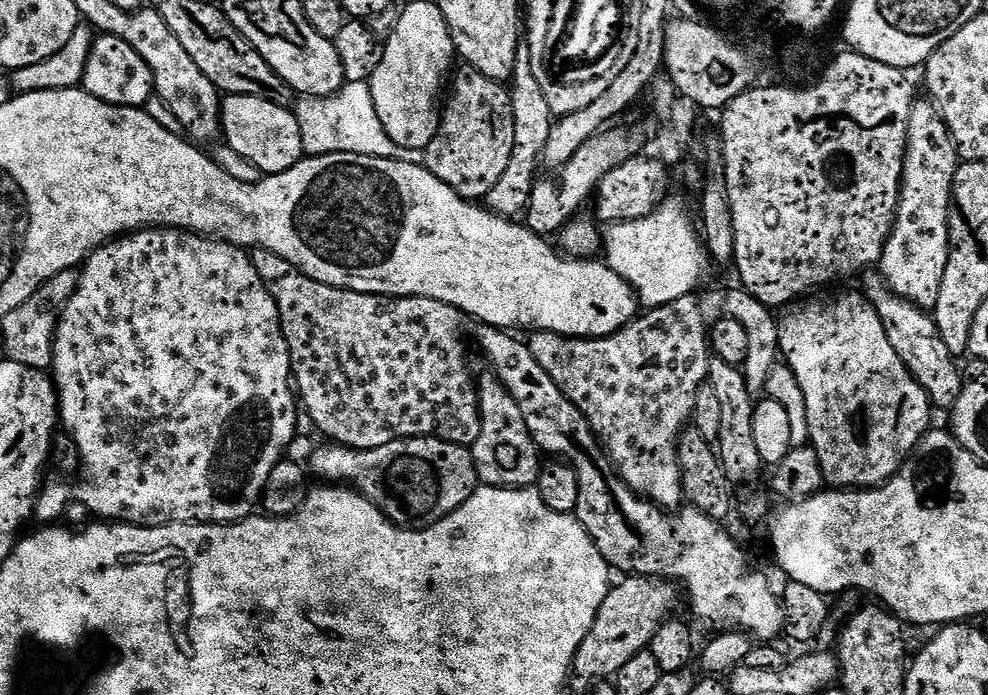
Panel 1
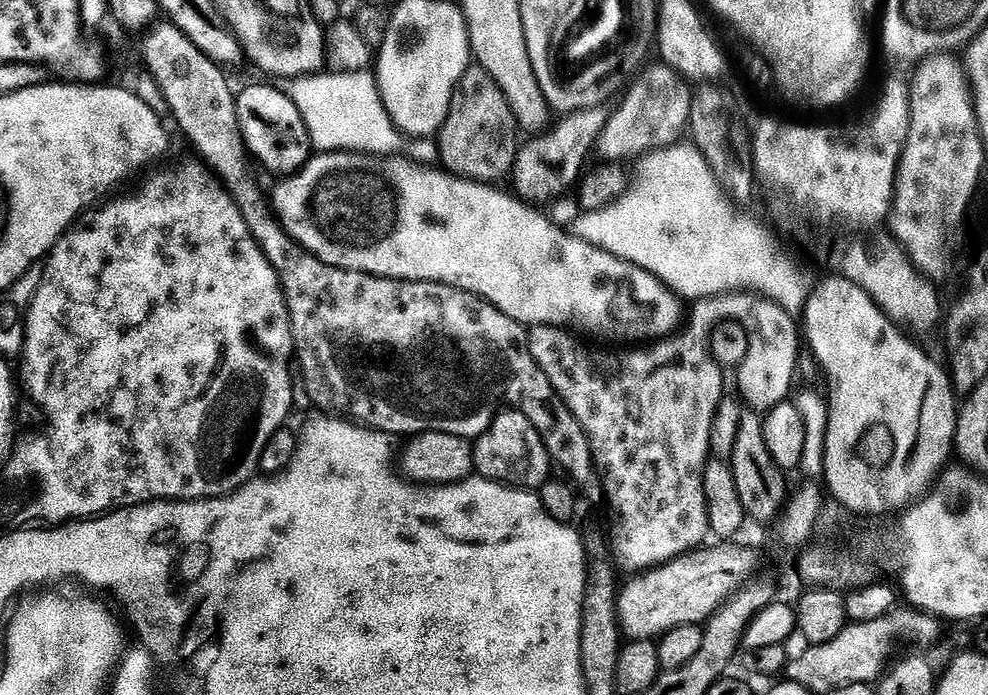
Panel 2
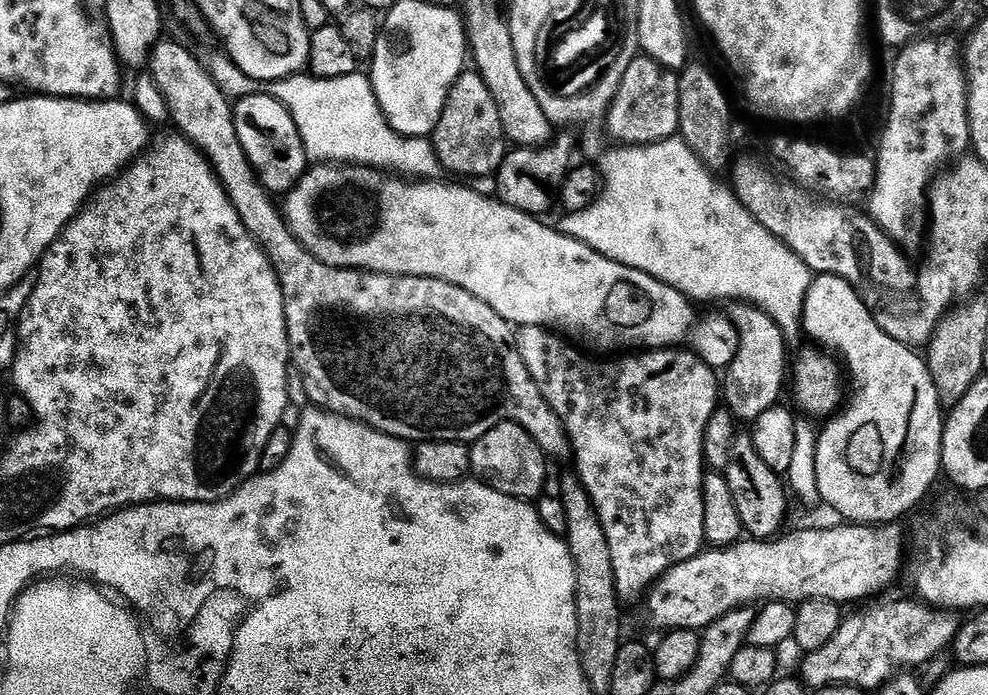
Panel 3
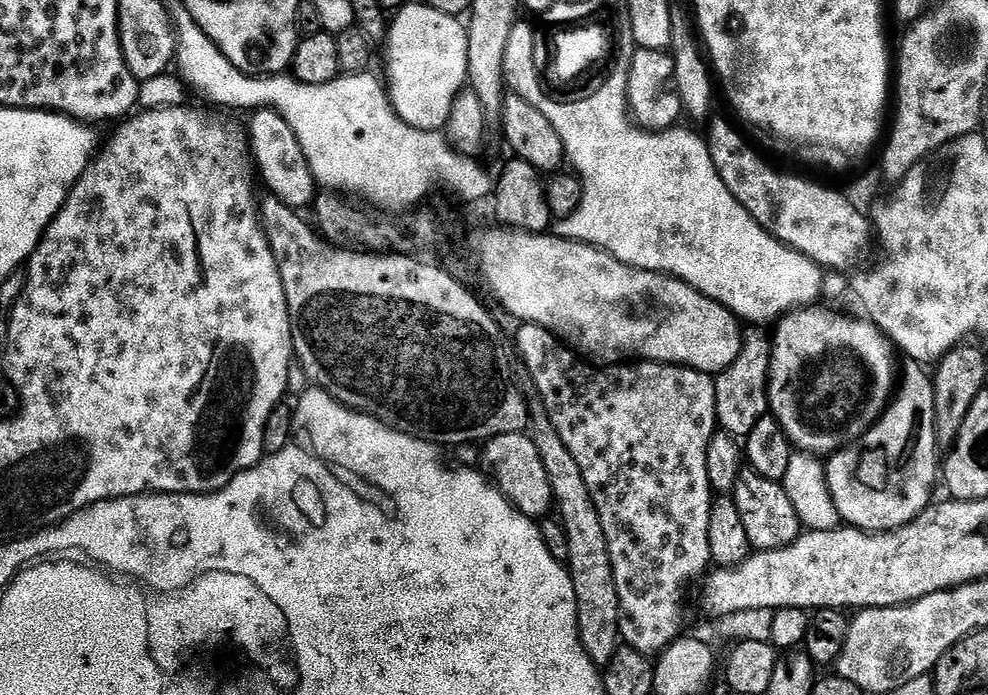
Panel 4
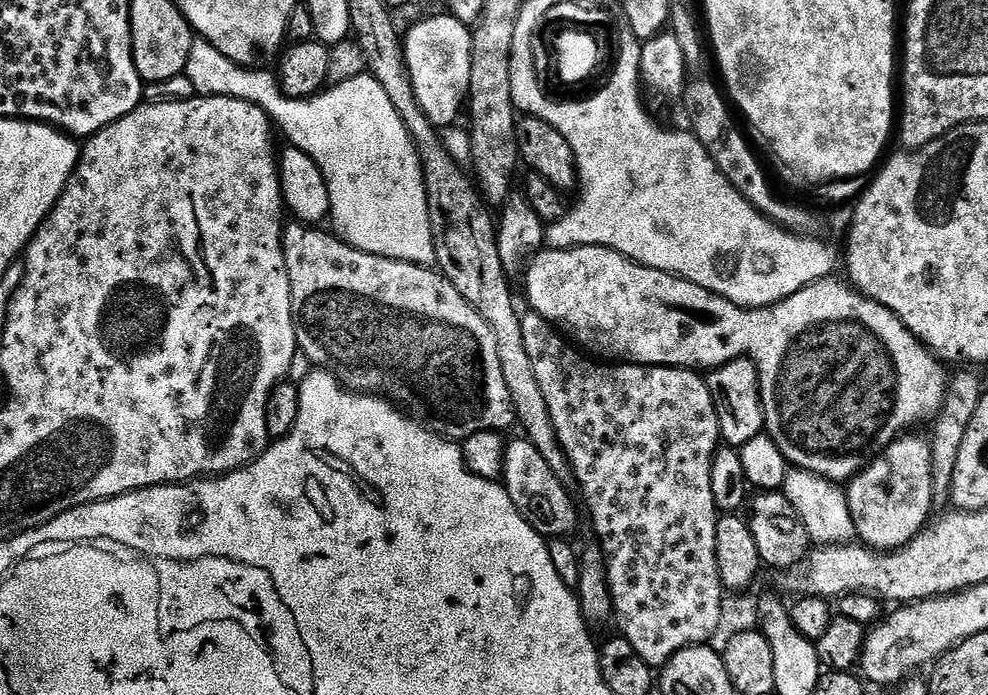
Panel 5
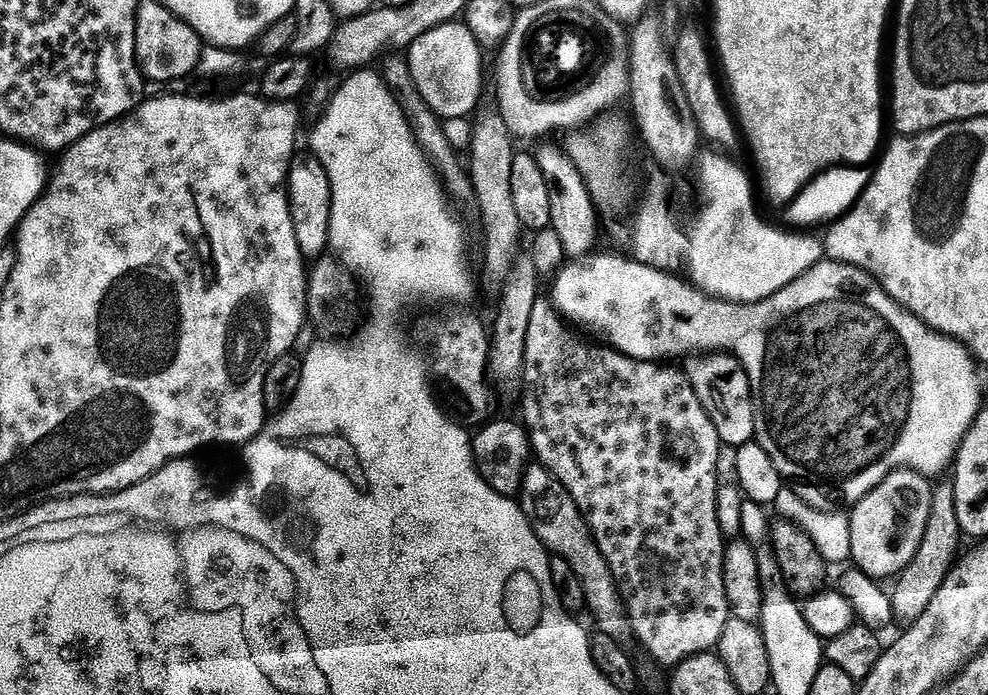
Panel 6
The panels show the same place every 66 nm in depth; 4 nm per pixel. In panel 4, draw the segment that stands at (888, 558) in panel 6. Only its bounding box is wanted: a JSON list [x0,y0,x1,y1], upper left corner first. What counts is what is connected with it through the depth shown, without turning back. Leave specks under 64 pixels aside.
[832,408,938,533]

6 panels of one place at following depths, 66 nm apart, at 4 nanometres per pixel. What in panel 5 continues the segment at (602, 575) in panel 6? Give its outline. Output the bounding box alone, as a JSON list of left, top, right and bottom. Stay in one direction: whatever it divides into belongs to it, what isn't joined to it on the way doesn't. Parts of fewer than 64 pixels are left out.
[502,438,580,538]

